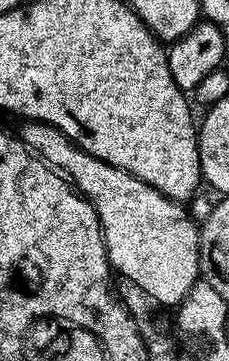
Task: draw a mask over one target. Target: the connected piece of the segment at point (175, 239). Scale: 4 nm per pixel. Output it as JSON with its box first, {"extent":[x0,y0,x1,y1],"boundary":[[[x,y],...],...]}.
{"extent":[18,120,201,308],"boundary":[[[31,120],[25,121],[21,126],[24,126],[20,131],[18,131],[18,137],[21,143],[27,146],[28,149],[36,155],[36,157],[43,158],[44,163],[46,163],[47,166],[52,167],[53,170],[63,174],[65,178],[69,179],[73,187],[75,187],[79,193],[83,194],[84,197],[91,203],[93,209],[96,210],[96,215],[100,217],[100,228],[104,235],[104,247],[108,250],[108,264],[112,267],[113,271],[115,271],[117,275],[127,276],[127,278],[135,280],[139,287],[141,287],[143,291],[147,292],[153,301],[161,307],[162,305],[172,306],[172,308],[179,307],[184,297],[188,292],[190,292],[191,286],[201,277],[200,226],[196,219],[192,217],[191,213],[189,213],[189,211],[185,209],[181,203],[170,200],[166,195],[162,192],[158,192],[150,184],[146,184],[142,180],[135,178],[130,172],[126,172],[122,168],[114,168],[110,164],[106,164],[106,160],[98,160],[98,156],[90,156],[90,152],[86,152],[82,147],[76,145],[72,139],[66,137],[58,128],[54,128],[45,122],[33,122]]]}

